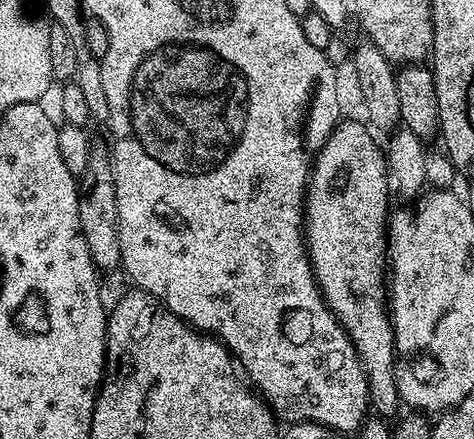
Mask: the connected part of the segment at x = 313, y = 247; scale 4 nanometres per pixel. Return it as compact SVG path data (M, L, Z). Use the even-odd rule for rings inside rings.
M347 119L337 123L332 138L315 160L304 204L306 242L310 248L312 270L316 272L320 292L327 298L344 330L351 335L356 350L364 361L371 406L379 418L392 421L397 418L396 410L402 407L402 400L398 366L396 367L396 338L392 332L392 316L386 310L386 228L390 218L388 160L381 144L380 147L376 144L377 136L371 130L363 122L360 124L356 119Z

